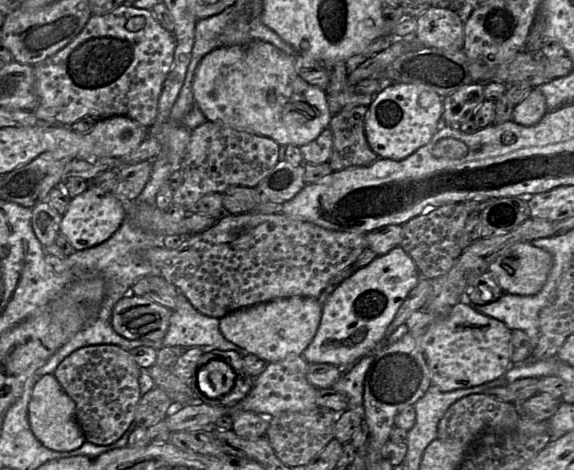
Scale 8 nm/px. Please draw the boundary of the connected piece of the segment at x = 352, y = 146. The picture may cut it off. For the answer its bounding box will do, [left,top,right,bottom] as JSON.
[327,105,379,171]

